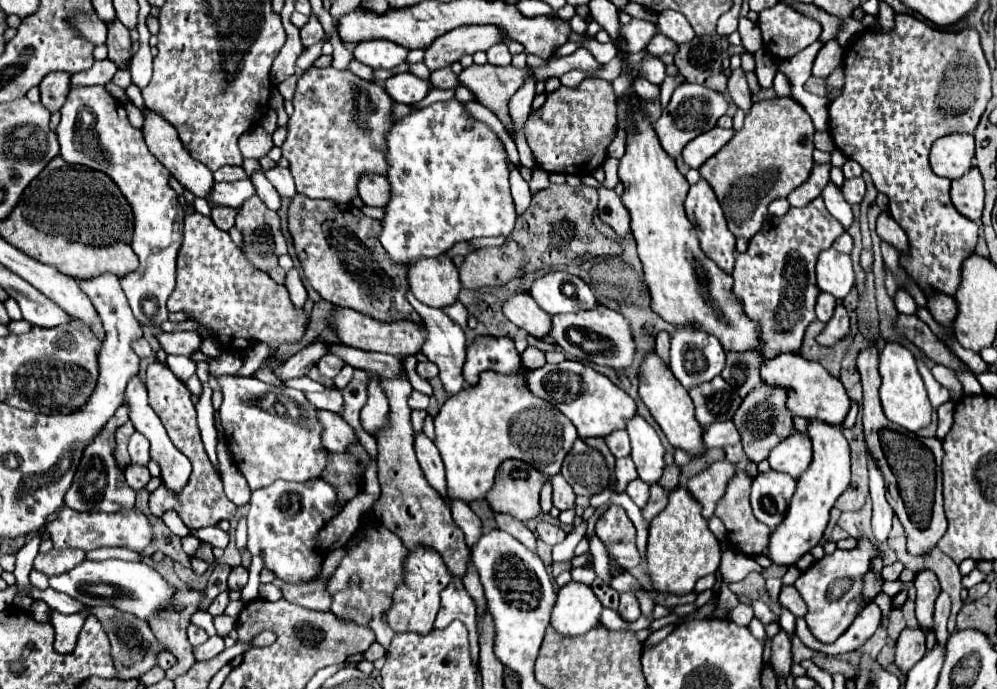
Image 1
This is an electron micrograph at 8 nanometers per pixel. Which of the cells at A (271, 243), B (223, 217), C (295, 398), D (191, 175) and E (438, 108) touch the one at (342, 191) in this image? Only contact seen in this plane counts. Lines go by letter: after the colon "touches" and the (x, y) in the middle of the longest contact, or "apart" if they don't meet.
A: apart
B: apart
C: apart
D: apart
E: touches (386, 147)

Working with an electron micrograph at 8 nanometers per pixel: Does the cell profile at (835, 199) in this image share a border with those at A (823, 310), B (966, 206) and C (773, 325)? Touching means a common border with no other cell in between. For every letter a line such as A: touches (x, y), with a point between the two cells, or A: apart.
A: apart
B: apart
C: touches (831, 215)

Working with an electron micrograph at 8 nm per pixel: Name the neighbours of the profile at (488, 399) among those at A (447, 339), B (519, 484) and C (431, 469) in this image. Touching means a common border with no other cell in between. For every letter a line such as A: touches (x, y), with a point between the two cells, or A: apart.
A: touches (457, 393)
B: touches (520, 461)
C: touches (444, 470)

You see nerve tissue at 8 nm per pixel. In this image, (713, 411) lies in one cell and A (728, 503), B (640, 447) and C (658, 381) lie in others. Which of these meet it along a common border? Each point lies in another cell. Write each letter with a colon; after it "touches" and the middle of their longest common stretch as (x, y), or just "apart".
A: apart
B: apart
C: touches (694, 411)

